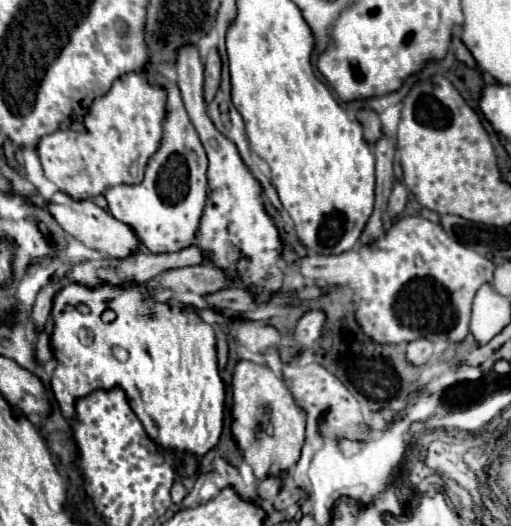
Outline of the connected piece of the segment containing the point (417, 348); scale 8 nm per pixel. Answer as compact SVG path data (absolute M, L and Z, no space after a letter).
M417 338L417 342L409 342L407 344L407 360L415 366L425 364L433 354L433 342L429 342L427 338Z

